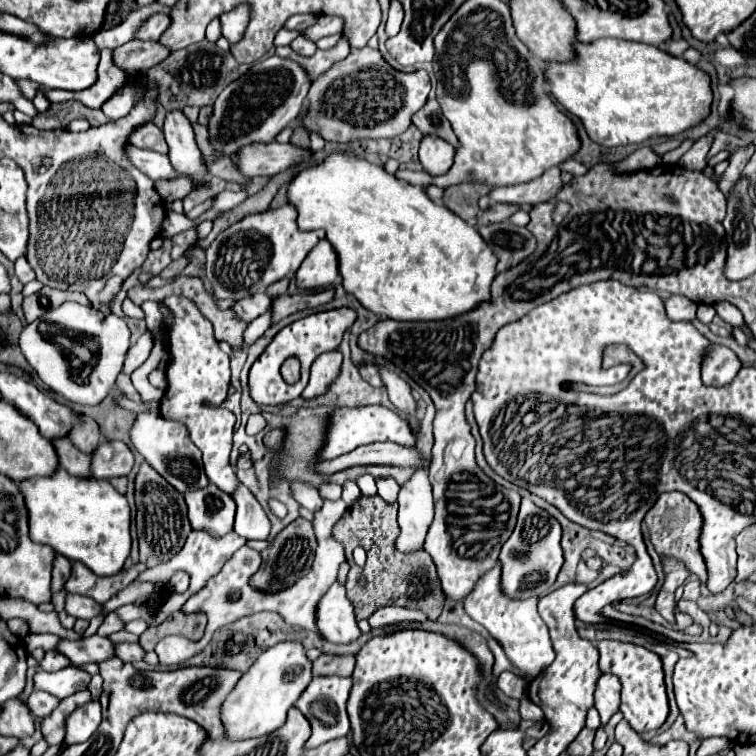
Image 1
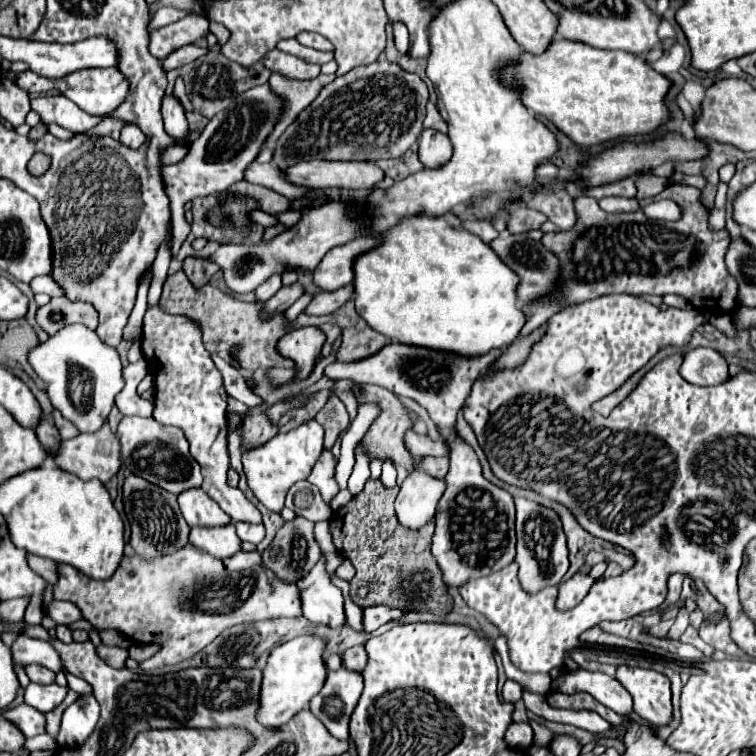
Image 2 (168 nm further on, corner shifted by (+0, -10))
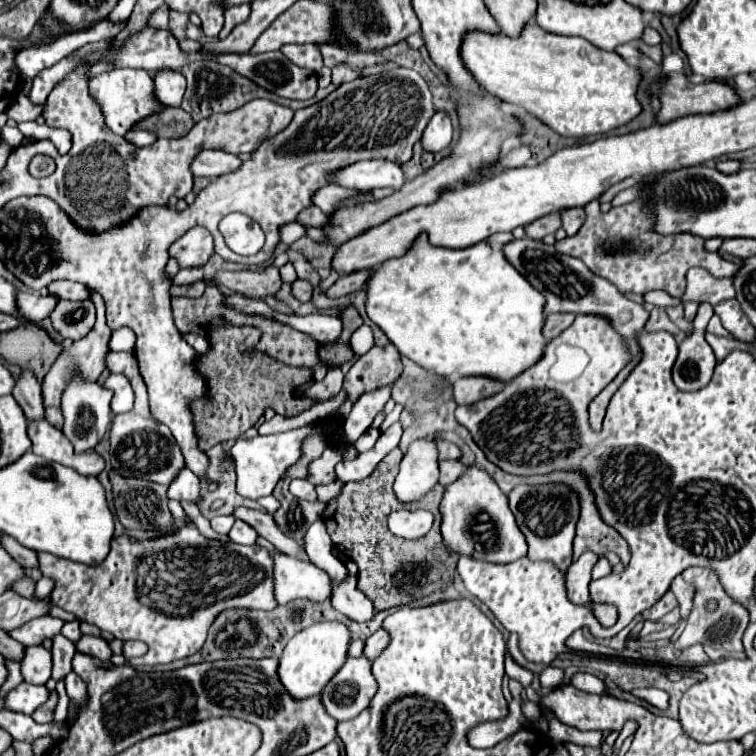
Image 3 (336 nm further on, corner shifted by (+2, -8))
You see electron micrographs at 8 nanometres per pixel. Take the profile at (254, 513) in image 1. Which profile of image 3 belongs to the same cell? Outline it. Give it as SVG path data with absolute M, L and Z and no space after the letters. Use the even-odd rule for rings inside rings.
M235 521L233 529L229 531L229 539L239 545L255 545L257 537L259 537L257 531L251 525L247 525L245 521Z

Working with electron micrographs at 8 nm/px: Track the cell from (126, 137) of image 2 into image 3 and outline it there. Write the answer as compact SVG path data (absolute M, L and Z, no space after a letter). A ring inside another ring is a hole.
M133 129L133 131L129 131L129 133L125 135L125 139L127 139L129 143L133 143L133 145L143 147L143 145L151 145L153 141L157 141L157 135L151 133L151 131L147 131L147 129Z

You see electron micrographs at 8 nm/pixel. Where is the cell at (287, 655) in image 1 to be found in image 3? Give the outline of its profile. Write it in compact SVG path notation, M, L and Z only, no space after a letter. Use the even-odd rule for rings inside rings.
M319 621L299 631L285 647L279 659L279 677L285 689L295 699L305 699L311 695L319 695L321 689L333 679L333 675L347 661L347 649L351 643L351 633L347 625L339 621Z

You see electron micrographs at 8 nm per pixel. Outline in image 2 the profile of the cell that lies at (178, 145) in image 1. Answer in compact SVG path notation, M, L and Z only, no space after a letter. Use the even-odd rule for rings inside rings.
M165 95L165 99L163 99L163 121L165 121L167 135L171 135L175 143L179 143L179 145L189 143L189 139L187 139L189 125L185 119L185 111L173 95Z

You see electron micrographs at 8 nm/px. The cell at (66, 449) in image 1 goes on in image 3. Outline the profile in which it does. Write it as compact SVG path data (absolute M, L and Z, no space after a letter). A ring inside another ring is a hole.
M21 369L19 377L15 379L13 397L21 405L25 417L29 421L43 417L43 399L41 399L41 385L35 379L31 369Z

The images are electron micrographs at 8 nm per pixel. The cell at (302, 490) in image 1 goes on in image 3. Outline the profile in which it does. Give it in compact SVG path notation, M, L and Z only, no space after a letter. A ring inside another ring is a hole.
M293 479L289 485L289 491L299 497L299 499L307 499L307 501L315 501L317 493L315 493L315 485L309 483L307 479Z

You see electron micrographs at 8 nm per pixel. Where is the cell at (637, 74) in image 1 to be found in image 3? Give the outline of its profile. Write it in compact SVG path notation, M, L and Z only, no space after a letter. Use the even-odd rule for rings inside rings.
M527 23L519 37L507 37L503 33L469 31L465 33L465 39L461 43L461 59L481 89L485 89L489 95L501 101L523 107L527 113L535 115L563 137L607 133L615 127L625 125L641 113L641 105L635 97L637 85L641 81L639 71L627 65L617 53L597 49L583 37L547 33L535 23Z

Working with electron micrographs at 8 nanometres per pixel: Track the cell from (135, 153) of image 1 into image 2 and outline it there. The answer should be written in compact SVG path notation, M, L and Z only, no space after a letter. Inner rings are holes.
M269 83L255 85L243 91L239 97L235 97L235 103L231 103L231 107L223 109L207 123L199 139L195 139L195 143L189 145L187 159L175 165L163 165L163 183L167 183L167 197L171 199L171 221L173 221L171 253L173 255L177 255L181 243L191 233L191 225L185 221L179 221L185 215L183 205L193 197L221 193L233 183L241 181L245 175L245 169L257 159L267 137L275 129L275 123L281 111L283 111L283 97L275 95Z

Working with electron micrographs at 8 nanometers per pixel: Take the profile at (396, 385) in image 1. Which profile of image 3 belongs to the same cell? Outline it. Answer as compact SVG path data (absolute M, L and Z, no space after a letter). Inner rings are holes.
M437 439L437 447L439 447L439 459L461 459L463 457L463 451L457 443Z

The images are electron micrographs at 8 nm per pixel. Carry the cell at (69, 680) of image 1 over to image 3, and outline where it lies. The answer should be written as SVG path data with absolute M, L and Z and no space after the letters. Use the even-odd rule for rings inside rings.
M19 683L15 689L11 689L5 697L5 709L31 715L37 707L41 707L49 697L49 691L45 687L37 687L31 683Z

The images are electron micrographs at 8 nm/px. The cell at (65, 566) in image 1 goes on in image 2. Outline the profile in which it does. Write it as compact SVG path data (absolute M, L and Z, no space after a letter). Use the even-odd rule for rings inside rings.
M29 555L27 561L49 585L55 585L55 579L57 579L57 563L55 561L49 561L49 559L43 559L43 557L35 557L35 555Z

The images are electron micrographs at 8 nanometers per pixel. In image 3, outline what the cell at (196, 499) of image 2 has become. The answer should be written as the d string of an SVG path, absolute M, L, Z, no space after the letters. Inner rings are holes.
M181 469L181 473L169 483L167 495L177 501L187 499L187 501L195 503L199 497L199 477L189 473L189 469Z

